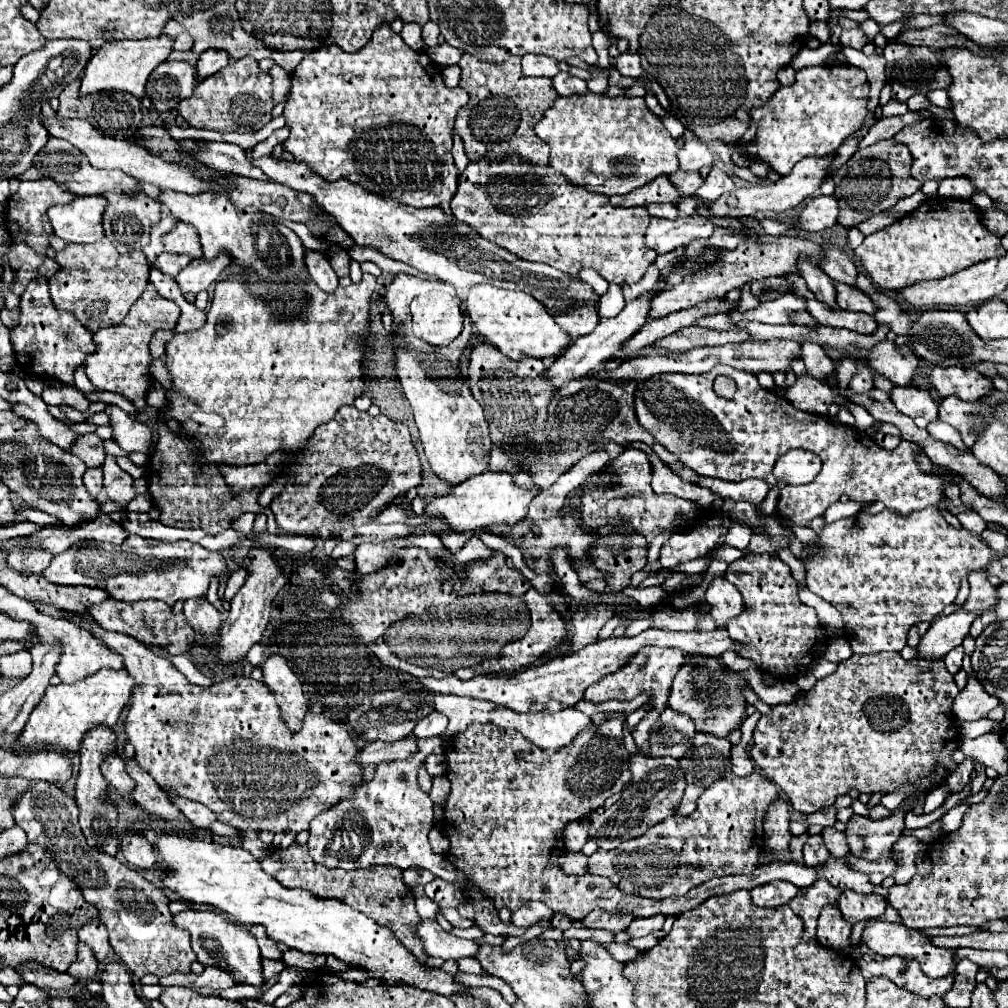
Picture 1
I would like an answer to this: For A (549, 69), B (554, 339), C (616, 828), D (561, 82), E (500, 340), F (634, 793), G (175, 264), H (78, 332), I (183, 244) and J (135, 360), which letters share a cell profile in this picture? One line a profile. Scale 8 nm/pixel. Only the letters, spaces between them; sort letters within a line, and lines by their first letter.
A
B E
C F
D
G
H
I
J

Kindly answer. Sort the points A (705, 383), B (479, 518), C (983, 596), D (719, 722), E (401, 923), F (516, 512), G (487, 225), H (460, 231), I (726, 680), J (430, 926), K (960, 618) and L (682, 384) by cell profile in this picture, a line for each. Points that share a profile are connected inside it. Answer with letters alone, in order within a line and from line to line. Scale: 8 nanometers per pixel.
A L
B F
C
D I
E
G
H
J
K

